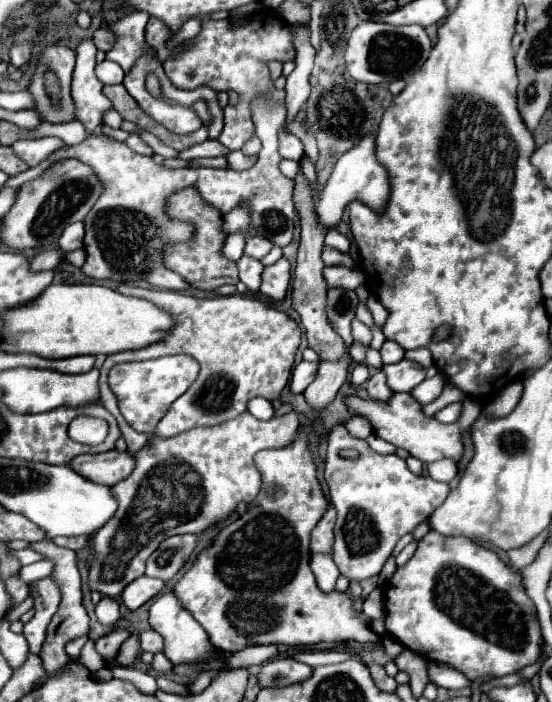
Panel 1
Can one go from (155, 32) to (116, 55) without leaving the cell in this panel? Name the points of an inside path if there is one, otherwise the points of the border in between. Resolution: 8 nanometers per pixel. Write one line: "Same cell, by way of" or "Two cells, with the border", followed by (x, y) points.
Two cells, with the border (150, 17), (145, 29), (145, 39), (146, 42), (150, 46), (152, 46), (152, 48), (154, 48), (155, 52)

